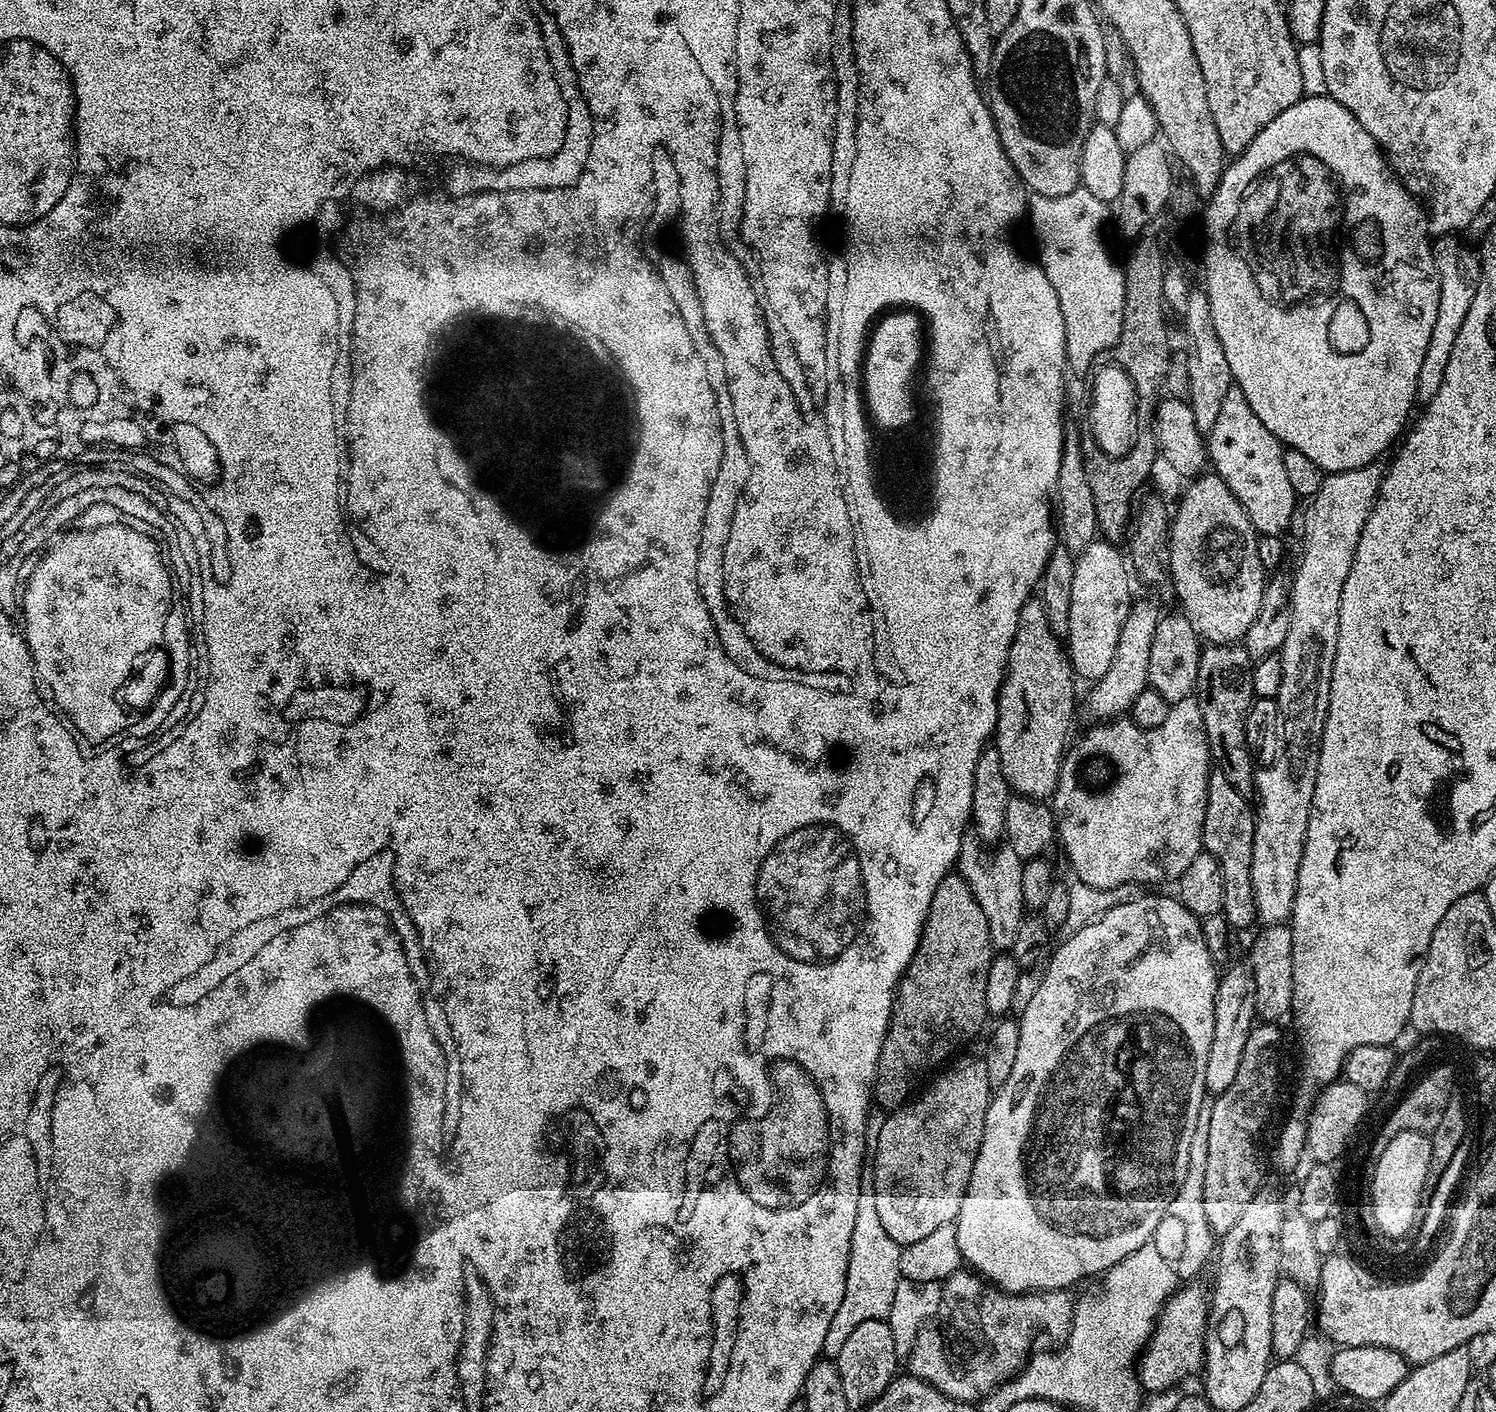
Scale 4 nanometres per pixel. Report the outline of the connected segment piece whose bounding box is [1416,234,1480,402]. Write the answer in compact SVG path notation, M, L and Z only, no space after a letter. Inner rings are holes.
M1456 234L1441 235L1432 249L1440 275L1440 297L1438 314L1434 317L1434 331L1430 333L1430 343L1426 346L1426 358L1422 358L1422 367L1418 369L1416 399L1420 402L1427 402L1434 398L1434 394L1438 394L1438 386L1442 386L1442 374L1446 374L1446 362L1450 362L1450 353L1458 339L1458 330L1462 330L1462 322L1466 322L1466 313L1474 302L1474 294L1478 294L1480 258L1477 249L1467 248L1460 239Z

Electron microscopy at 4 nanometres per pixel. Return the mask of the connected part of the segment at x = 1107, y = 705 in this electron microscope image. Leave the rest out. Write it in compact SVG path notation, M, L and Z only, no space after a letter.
M1133 599L1130 610L1126 614L1126 622L1122 622L1122 631L1118 634L1118 646L1114 649L1114 658L1110 662L1109 668L1106 669L1106 674L1102 674L1100 680L1095 681L1091 685L1092 688L1088 692L1088 697L1083 697L1082 704L1088 707L1088 712L1096 722L1104 722L1109 718L1120 718L1131 709L1134 698L1138 698L1138 694L1142 694L1142 690L1148 687L1148 675L1150 674L1150 642L1154 642L1154 630L1158 626L1162 615L1161 605L1155 599L1140 600Z

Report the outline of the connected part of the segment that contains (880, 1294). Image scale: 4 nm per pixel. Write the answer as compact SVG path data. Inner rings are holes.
M871 1167L860 1170L860 1193L858 1194L858 1215L854 1217L854 1234L850 1237L850 1262L846 1266L846 1294L842 1294L842 1302L838 1311L830 1321L830 1330L826 1330L826 1342L823 1355L834 1358L846 1338L862 1322L871 1320L887 1320L890 1306L894 1306L894 1290L898 1290L898 1282L902 1279L898 1258L901 1245L886 1234L878 1215L878 1206L874 1199L874 1178Z

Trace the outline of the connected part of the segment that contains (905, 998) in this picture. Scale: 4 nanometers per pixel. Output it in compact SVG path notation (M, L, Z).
M959 874L942 878L942 882L938 882L938 890L934 890L918 946L906 970L900 975L896 994L892 997L892 1017L878 1054L876 1077L872 1080L872 1094L879 1107L885 1110L899 1108L913 1095L919 1076L926 1075L931 1068L939 1069L949 1057L961 1051L959 1048L967 1040L979 1034L984 1020L989 1019L986 1010L986 974L990 974L993 955L990 926L986 922L986 914L982 914L982 906L978 906L978 898L974 898L970 886Z

